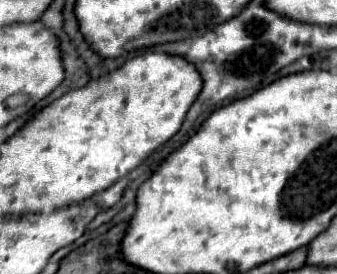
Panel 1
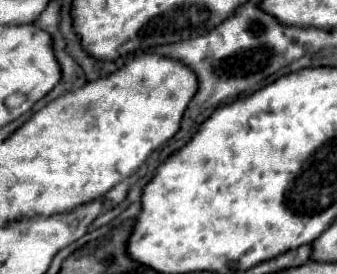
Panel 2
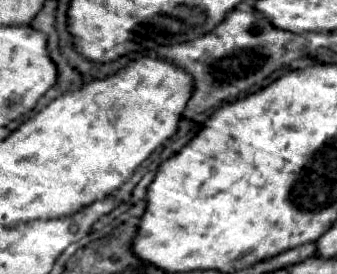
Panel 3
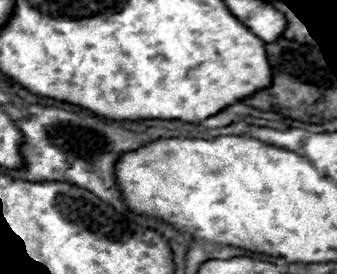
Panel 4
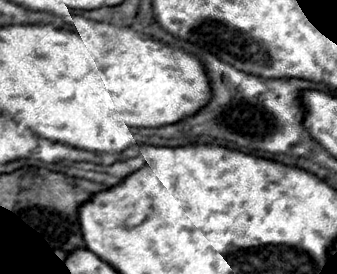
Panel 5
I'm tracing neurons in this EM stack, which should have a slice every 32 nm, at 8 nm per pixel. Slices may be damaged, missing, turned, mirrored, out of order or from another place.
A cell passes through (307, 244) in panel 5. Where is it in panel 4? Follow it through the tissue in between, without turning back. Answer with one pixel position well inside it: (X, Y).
(126, 40)

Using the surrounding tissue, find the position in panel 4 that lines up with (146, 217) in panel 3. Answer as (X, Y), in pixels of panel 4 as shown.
(242, 98)

